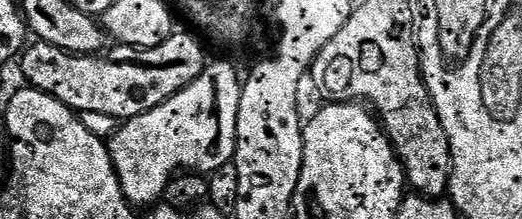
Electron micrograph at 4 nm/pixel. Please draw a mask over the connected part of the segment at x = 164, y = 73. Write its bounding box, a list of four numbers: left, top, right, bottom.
[21,32,208,120]

